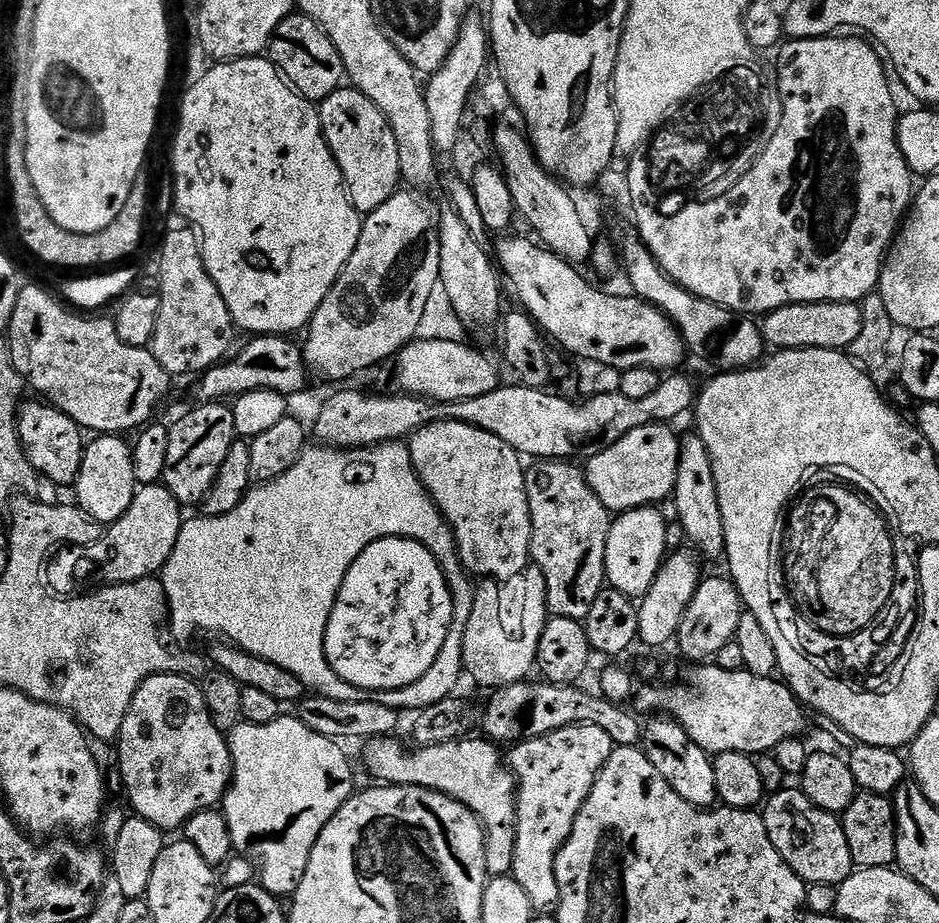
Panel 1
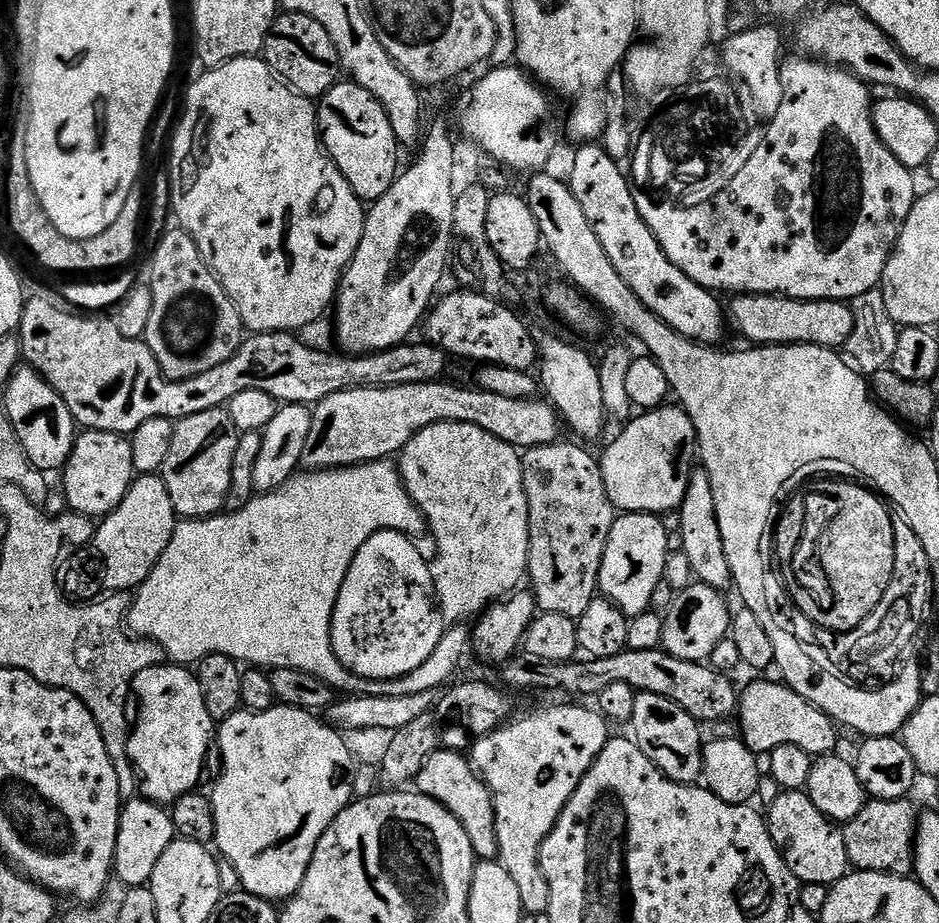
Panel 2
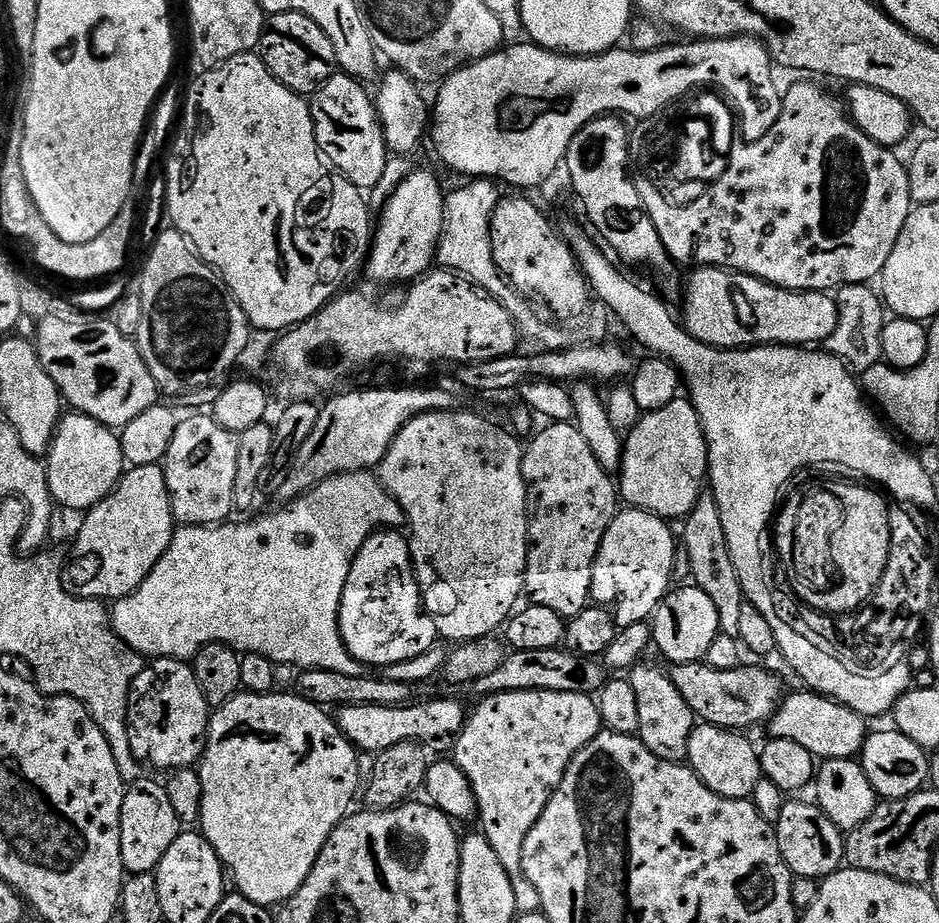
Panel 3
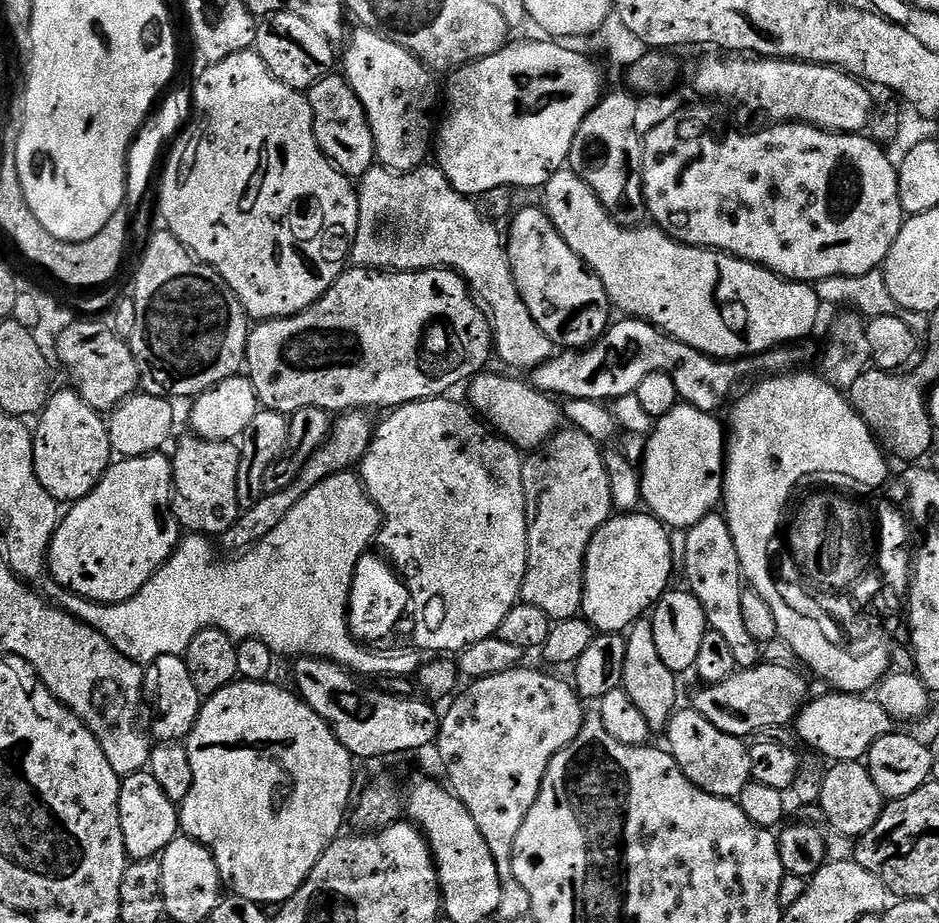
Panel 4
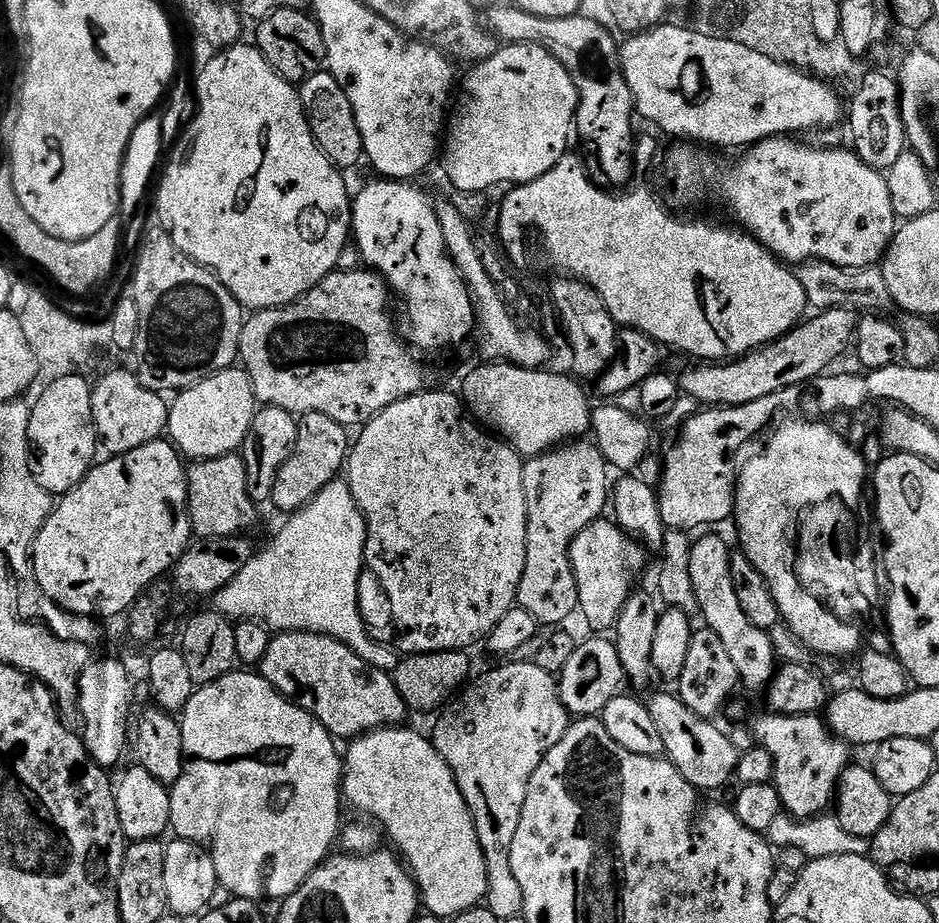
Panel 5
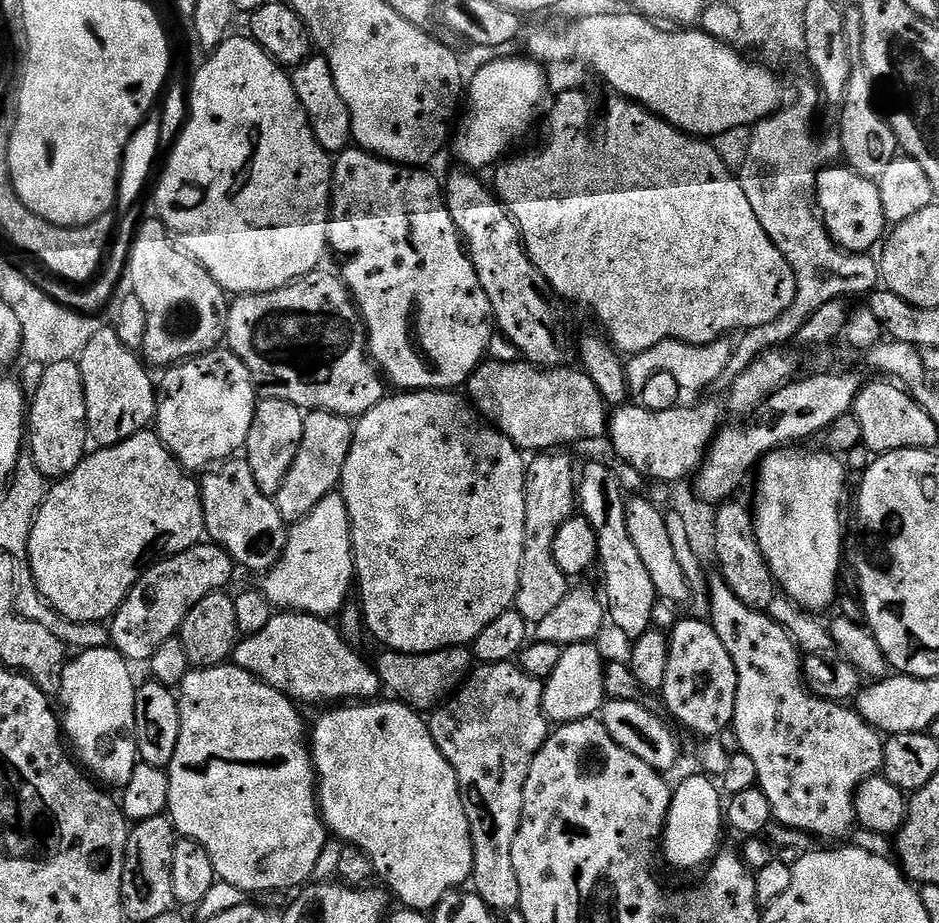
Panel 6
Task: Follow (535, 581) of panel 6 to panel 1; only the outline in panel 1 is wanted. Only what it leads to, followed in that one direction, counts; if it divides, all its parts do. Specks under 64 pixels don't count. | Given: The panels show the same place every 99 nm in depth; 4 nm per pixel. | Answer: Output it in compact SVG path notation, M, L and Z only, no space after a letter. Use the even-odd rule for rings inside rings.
M539 461L533 463L524 473L526 482L526 498L530 506L530 522L532 523L532 555L531 563L542 570L546 578L546 598L548 611L552 616L561 616L571 620L584 621L590 614L590 606L594 606L594 598L606 586L604 567L606 566L606 538L612 529L613 513L609 512L602 502L590 490L588 479L583 471L569 461Z

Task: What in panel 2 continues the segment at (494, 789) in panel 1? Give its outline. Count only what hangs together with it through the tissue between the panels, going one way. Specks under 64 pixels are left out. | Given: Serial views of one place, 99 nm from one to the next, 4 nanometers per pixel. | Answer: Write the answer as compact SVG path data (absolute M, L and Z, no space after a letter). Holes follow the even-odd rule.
M438 750L420 768L418 791L424 796L434 798L450 814L457 816L462 822L462 830L470 838L470 846L474 846L477 861L496 860L500 854L498 846L498 830L494 818L494 802L492 791L485 784L480 773L472 767L471 759L460 752L444 752Z

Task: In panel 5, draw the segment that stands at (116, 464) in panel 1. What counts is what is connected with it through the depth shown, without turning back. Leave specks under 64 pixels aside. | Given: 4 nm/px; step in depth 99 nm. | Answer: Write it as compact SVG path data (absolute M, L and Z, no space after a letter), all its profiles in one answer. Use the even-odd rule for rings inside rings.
M80 374L58 378L49 385L39 389L40 397L36 405L31 405L28 413L28 447L32 453L32 473L38 478L38 486L42 490L52 493L53 497L65 496L70 490L74 490L86 478L86 474L97 463L96 448L98 452L98 437L96 435L96 423L94 422L94 406L92 405L93 385L87 384Z

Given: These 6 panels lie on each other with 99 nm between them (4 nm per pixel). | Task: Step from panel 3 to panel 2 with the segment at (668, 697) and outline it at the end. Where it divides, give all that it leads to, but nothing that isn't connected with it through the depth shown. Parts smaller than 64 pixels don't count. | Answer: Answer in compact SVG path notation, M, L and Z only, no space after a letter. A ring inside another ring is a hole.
M641 692L634 702L634 714L630 721L631 735L636 745L670 778L679 784L696 784L704 774L704 745L700 740L701 725L682 706L670 702L670 698L662 698L662 694Z

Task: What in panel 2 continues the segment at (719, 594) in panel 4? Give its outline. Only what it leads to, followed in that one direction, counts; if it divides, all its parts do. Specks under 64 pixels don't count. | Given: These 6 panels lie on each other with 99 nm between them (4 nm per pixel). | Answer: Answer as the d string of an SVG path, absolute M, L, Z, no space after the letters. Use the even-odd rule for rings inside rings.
M703 470L693 471L690 486L686 486L686 498L682 498L679 510L682 514L682 526L679 528L678 538L684 547L688 568L696 575L693 577L718 593L727 593L732 588L730 562L726 562L726 546L722 542L722 530L718 530L714 490L710 487L710 478Z

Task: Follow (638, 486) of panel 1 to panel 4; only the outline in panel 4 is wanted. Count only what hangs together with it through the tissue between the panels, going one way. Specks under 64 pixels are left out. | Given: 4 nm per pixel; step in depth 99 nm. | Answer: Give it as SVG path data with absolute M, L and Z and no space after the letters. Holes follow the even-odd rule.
M679 403L674 410L670 410L670 414L659 417L655 421L652 428L652 432L646 436L646 442L648 445L644 448L644 465L640 464L638 471L640 476L641 496L643 507L647 509L651 515L655 516L661 524L667 526L669 529L693 528L698 522L702 522L702 518L713 515L717 511L718 505L721 503L724 495L724 462L726 459L726 428L720 425L719 415L703 412L700 409L696 409L694 405L688 403Z

